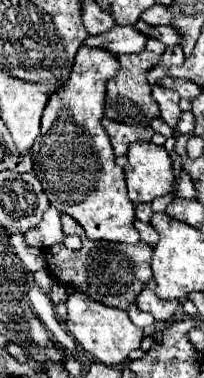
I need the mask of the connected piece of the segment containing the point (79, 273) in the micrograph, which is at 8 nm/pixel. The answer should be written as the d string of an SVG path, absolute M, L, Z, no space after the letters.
M60 213L64 235L76 235L82 239L80 249L68 249L64 243L56 243L46 249L46 263L52 273L52 277L64 285L72 285L88 295L92 299L126 309L134 305L134 297L142 291L142 287L152 279L152 269L150 269L150 257L152 257L152 247L148 243L138 241L136 245L126 245L126 243L108 243L108 241L90 241L84 235L84 229L70 217Z

